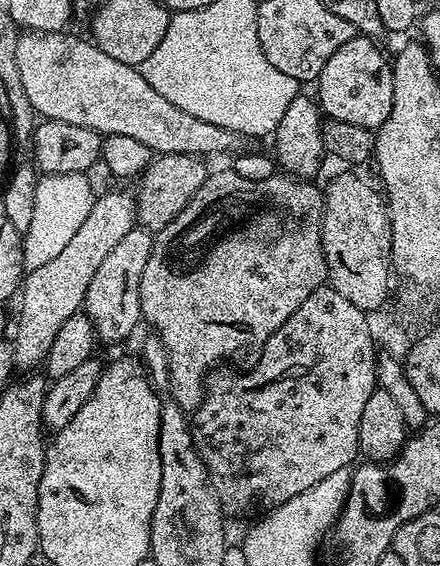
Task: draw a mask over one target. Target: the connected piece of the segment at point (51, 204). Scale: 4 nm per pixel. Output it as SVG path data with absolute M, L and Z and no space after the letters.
M51 173L38 180L35 187L34 215L21 243L26 270L43 267L43 263L55 259L55 255L59 255L59 251L67 247L75 231L79 231L79 227L86 221L94 200L84 173L68 173L67 175Z

